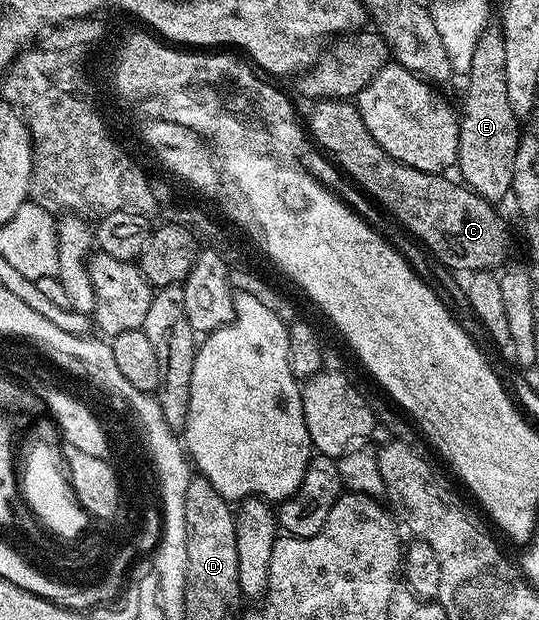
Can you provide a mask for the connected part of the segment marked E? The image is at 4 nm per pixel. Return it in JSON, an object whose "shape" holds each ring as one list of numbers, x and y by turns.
{"shape":[[487,31,476,43,475,55,468,74,470,82,466,85,466,98,460,105,460,124,458,127,457,172,462,172,461,180,475,193,491,203,498,203,502,196,509,194,514,187,514,168,520,140,520,118,512,111,508,101,508,79,504,79,504,39,501,32]]}

